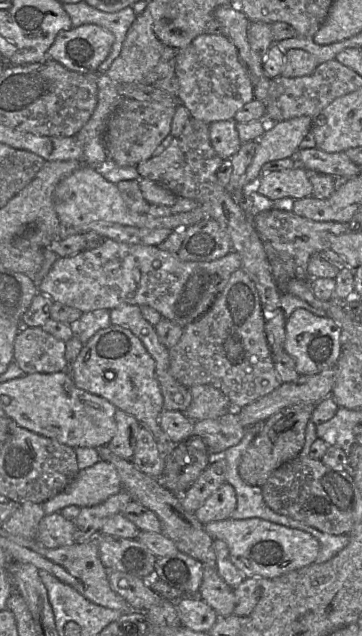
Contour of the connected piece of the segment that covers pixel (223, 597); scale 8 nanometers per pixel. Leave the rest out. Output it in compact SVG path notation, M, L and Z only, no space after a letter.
M204 566L198 597L211 606L219 618L233 613L233 589L221 578L216 567Z

